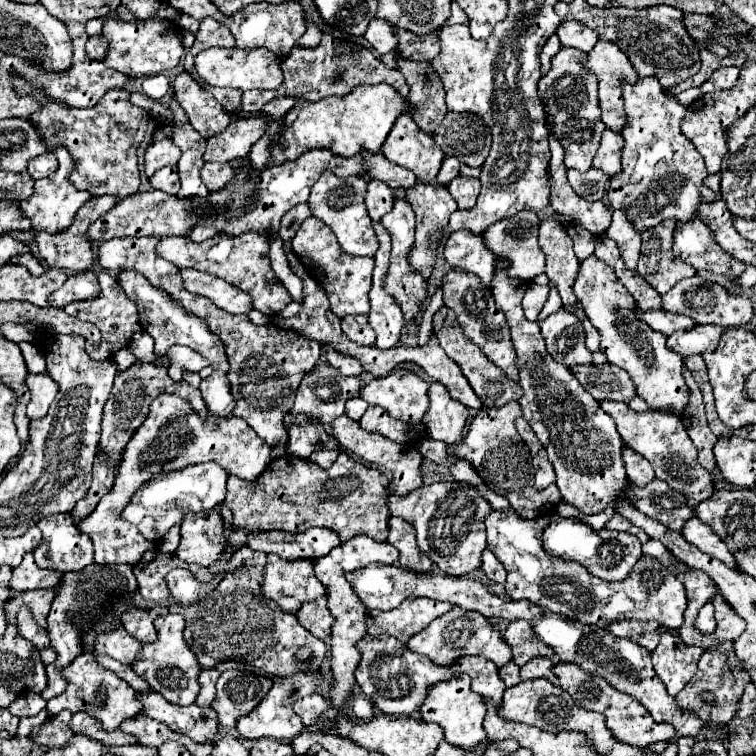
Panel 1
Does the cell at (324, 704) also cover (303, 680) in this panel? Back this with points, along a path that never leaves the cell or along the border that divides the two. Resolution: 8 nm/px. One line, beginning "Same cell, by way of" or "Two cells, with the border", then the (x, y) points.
Two cells, with the border (304, 728), (303, 724), (301, 724), (301, 717), (294, 711), (294, 705), (300, 699), (303, 699), (304, 697), (310, 695), (315, 695), (317, 692)

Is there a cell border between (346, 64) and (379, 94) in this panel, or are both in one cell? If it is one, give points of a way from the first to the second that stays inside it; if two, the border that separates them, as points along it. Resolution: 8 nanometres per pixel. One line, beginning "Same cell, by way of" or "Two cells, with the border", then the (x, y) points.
Two cells, with the border (297, 100), (319, 101), (329, 96), (342, 98), (349, 95), (356, 87), (379, 84), (390, 85), (400, 94), (402, 99), (407, 100)

